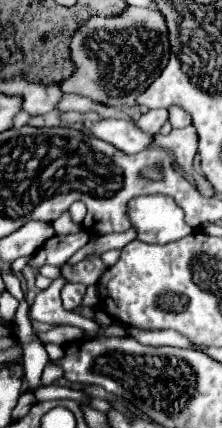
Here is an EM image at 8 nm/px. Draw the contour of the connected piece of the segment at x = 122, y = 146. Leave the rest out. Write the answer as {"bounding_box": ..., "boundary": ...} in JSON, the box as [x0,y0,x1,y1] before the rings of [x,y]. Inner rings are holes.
{"bounding_box":[86,120,152,154],"boundary":[[[102,120],[98,124],[86,122],[86,128],[92,136],[98,136],[124,154],[136,154],[152,144],[152,134],[140,130],[134,120]]]}

